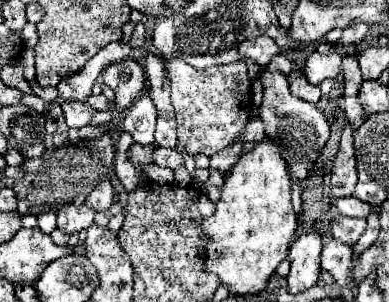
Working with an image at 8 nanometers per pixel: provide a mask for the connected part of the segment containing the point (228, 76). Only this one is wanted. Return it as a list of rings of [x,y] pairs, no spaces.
[[[172,59],[166,61],[166,69],[172,81],[172,107],[176,111],[178,141],[184,145],[186,153],[204,153],[210,157],[232,145],[250,119],[250,77],[246,63],[240,59],[198,71],[180,59]]]

